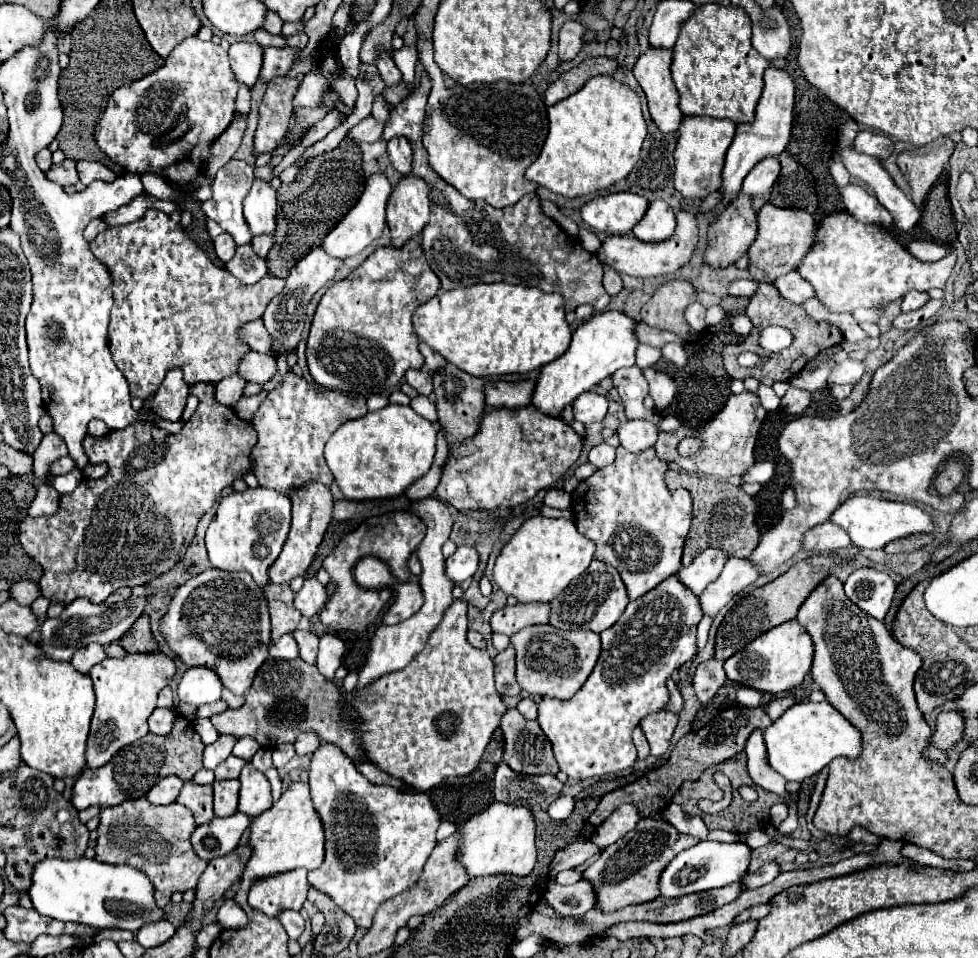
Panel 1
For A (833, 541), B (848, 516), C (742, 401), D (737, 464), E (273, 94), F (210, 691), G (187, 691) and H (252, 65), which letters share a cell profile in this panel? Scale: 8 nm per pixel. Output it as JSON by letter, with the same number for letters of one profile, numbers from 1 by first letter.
{"A":1,"B":2,"C":3,"D":3,"E":4,"F":5,"G":5,"H":6}

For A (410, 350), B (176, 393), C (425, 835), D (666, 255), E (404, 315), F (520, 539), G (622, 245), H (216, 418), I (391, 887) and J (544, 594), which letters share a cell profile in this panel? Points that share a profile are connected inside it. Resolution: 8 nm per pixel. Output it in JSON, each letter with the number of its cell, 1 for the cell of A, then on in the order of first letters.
{"A":1,"B":2,"C":3,"D":4,"E":1,"F":5,"G":4,"H":6,"I":3,"J":5}

